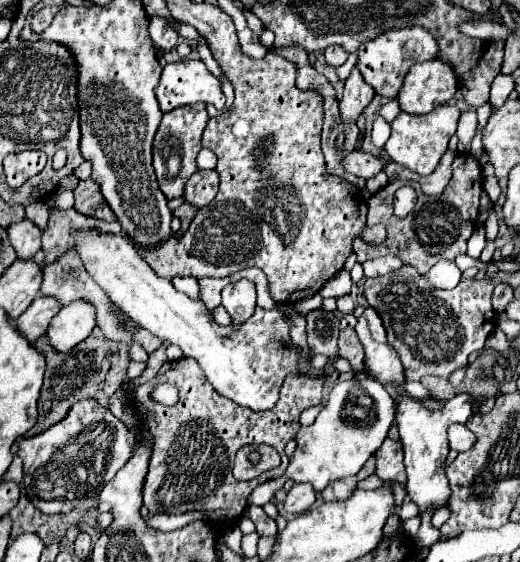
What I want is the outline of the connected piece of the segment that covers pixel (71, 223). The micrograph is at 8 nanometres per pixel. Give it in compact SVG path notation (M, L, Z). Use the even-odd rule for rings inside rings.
M67 209L67 211L51 211L51 219L49 225L43 233L43 253L45 253L45 261L41 263L41 269L53 261L57 261L59 257L63 257L67 251L75 249L75 239L73 239L73 231L79 229L97 229L101 233L113 233L119 237L125 237L127 241L133 243L133 239L123 231L123 227L115 221L115 223L107 223L107 221L97 221L93 217L85 217L81 213L77 213L75 209Z

